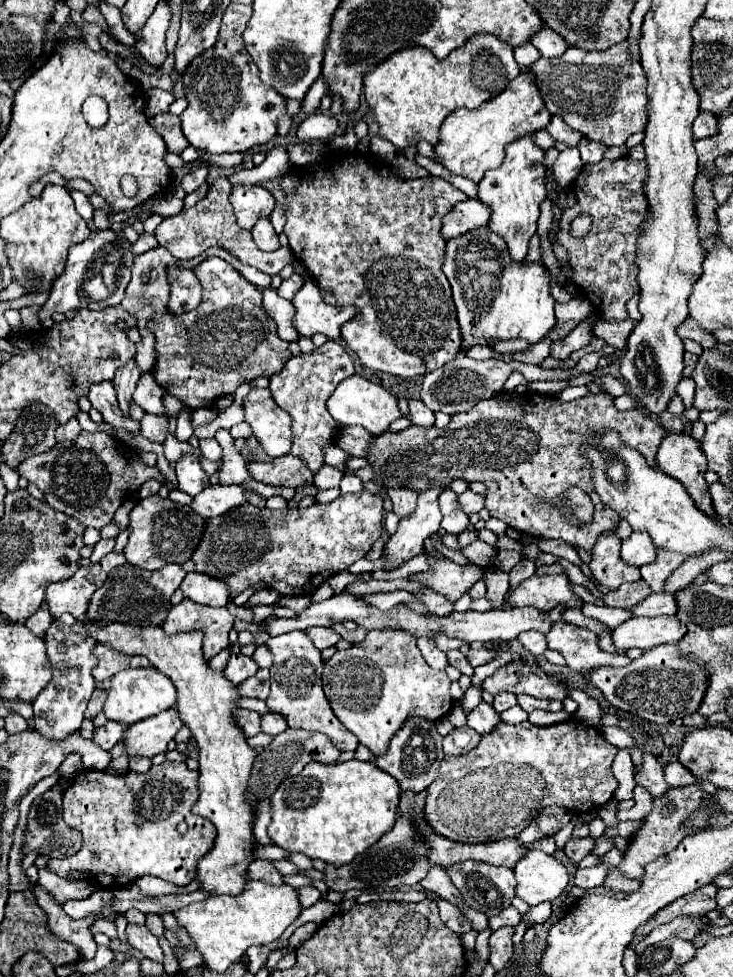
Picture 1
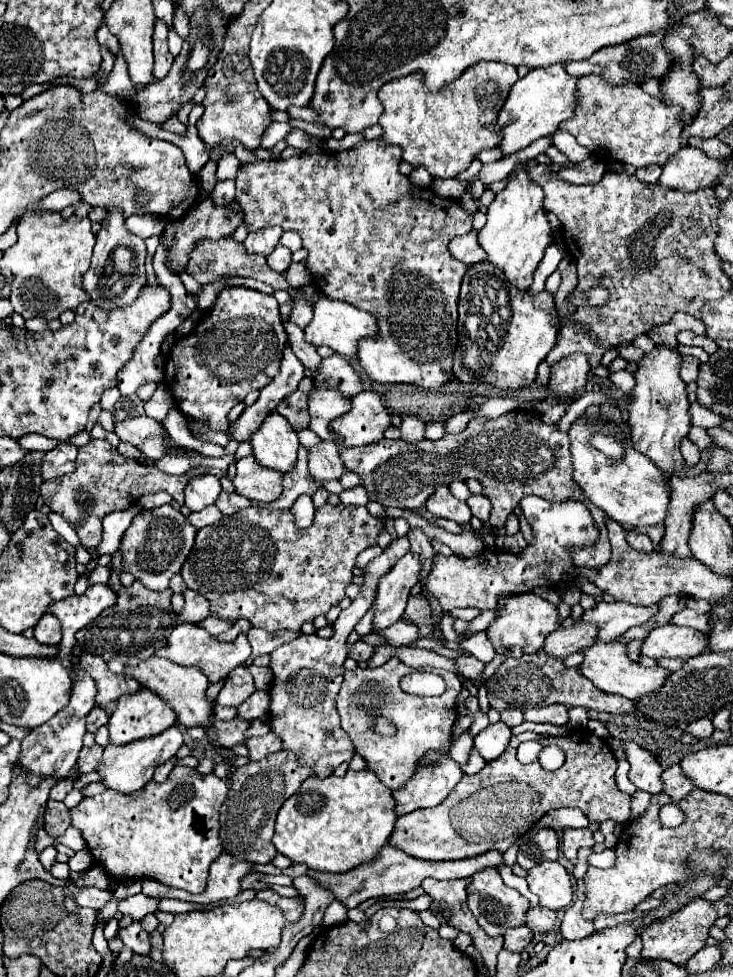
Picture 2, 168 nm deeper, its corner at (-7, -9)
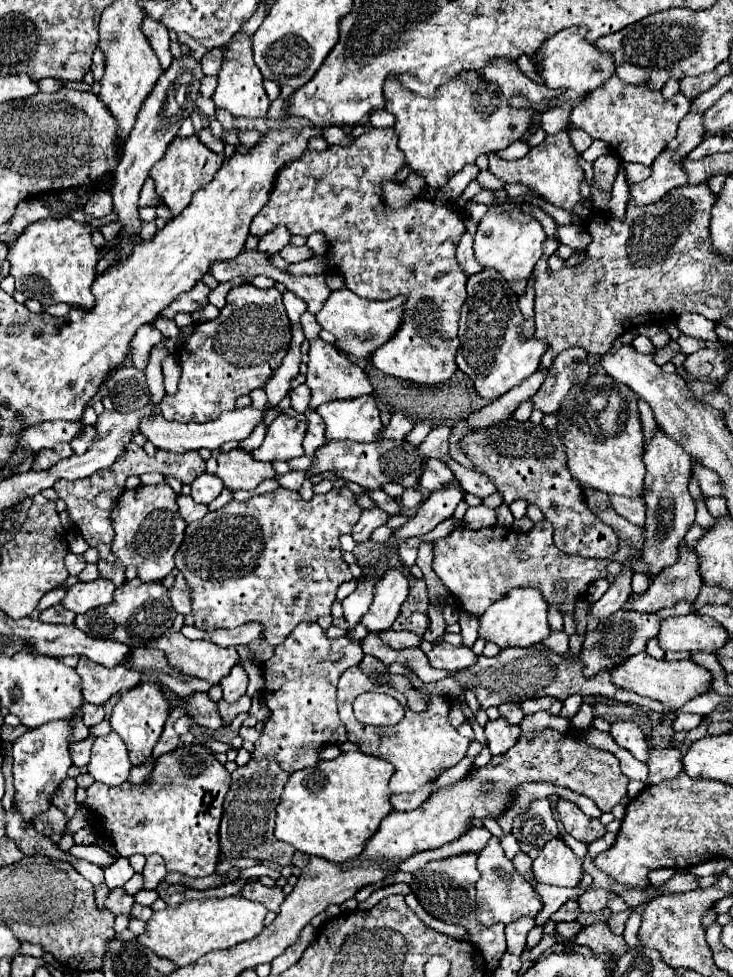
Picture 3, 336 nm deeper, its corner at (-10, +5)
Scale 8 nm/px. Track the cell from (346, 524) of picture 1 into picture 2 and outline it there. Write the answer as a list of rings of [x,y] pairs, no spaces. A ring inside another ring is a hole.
[[[325,504],[315,512],[313,524],[305,530],[297,530],[293,514],[289,510],[245,508],[223,522],[205,526],[197,532],[193,552],[181,568],[181,576],[187,588],[203,594],[211,604],[211,614],[223,620],[247,618],[253,626],[267,632],[281,628],[301,630],[301,624],[325,614],[333,604],[345,598],[345,588],[353,582],[355,558],[369,546],[377,544],[383,530],[383,520],[369,514],[365,506],[329,506]]]

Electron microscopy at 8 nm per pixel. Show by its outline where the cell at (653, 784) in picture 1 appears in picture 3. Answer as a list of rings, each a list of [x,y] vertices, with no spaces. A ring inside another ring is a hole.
[[[614,722],[614,724],[610,724],[610,736],[614,738],[614,742],[620,748],[626,748],[636,760],[640,760],[640,762],[648,760],[648,744],[646,744],[646,738],[644,738],[642,730],[638,728],[638,724]]]

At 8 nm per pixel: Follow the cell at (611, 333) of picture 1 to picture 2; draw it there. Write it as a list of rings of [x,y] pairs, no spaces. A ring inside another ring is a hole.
[[[629,344],[629,346],[625,346],[625,348],[619,350],[619,356],[625,358],[625,360],[629,360],[629,362],[637,362],[639,358],[643,358],[643,354],[645,354],[645,352],[643,352],[641,348],[633,346],[633,344]]]

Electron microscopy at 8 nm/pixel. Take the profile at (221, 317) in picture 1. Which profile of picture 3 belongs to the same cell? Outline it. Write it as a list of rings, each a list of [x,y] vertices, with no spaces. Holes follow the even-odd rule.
[[[252,284],[232,288],[220,316],[198,324],[196,332],[186,338],[178,356],[182,364],[178,392],[166,398],[168,406],[160,406],[162,416],[184,424],[202,424],[216,420],[224,410],[234,410],[238,396],[264,388],[286,356],[290,340],[290,322],[276,288],[260,290]]]

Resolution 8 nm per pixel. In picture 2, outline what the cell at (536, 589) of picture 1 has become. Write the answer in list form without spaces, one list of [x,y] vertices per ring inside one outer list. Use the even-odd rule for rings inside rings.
[[[527,592],[527,594],[515,594],[507,600],[497,620],[487,628],[487,636],[497,652],[507,652],[507,656],[519,658],[523,654],[533,654],[541,650],[545,636],[557,630],[559,626],[561,624],[559,624],[557,606],[533,592]]]

